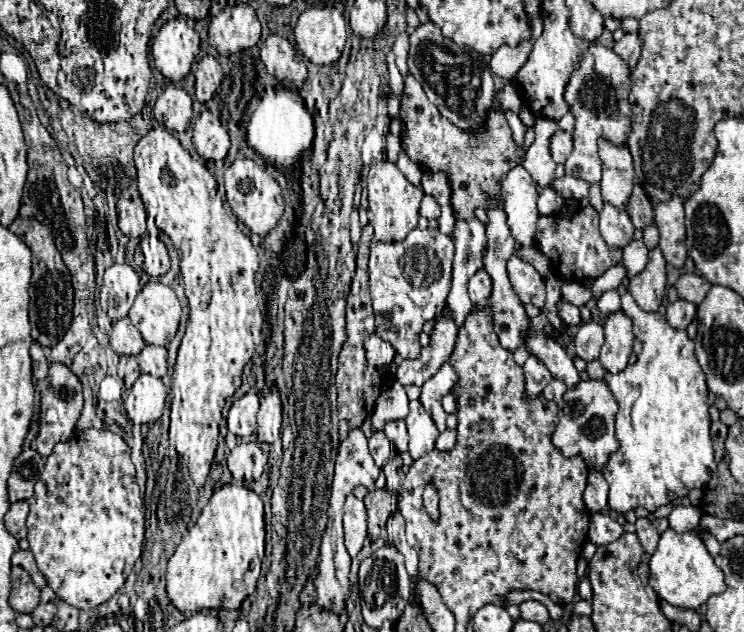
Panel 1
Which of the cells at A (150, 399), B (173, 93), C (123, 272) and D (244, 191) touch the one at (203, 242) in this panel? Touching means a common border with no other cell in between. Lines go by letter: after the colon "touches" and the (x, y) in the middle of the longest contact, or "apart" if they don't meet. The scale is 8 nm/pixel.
A: touches (168, 394)
B: touches (166, 129)
C: apart
D: touches (244, 225)

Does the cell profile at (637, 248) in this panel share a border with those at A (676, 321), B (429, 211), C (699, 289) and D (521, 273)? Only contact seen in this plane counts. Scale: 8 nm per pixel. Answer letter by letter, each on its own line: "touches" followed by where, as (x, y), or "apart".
A: apart
B: apart
C: apart
D: apart

